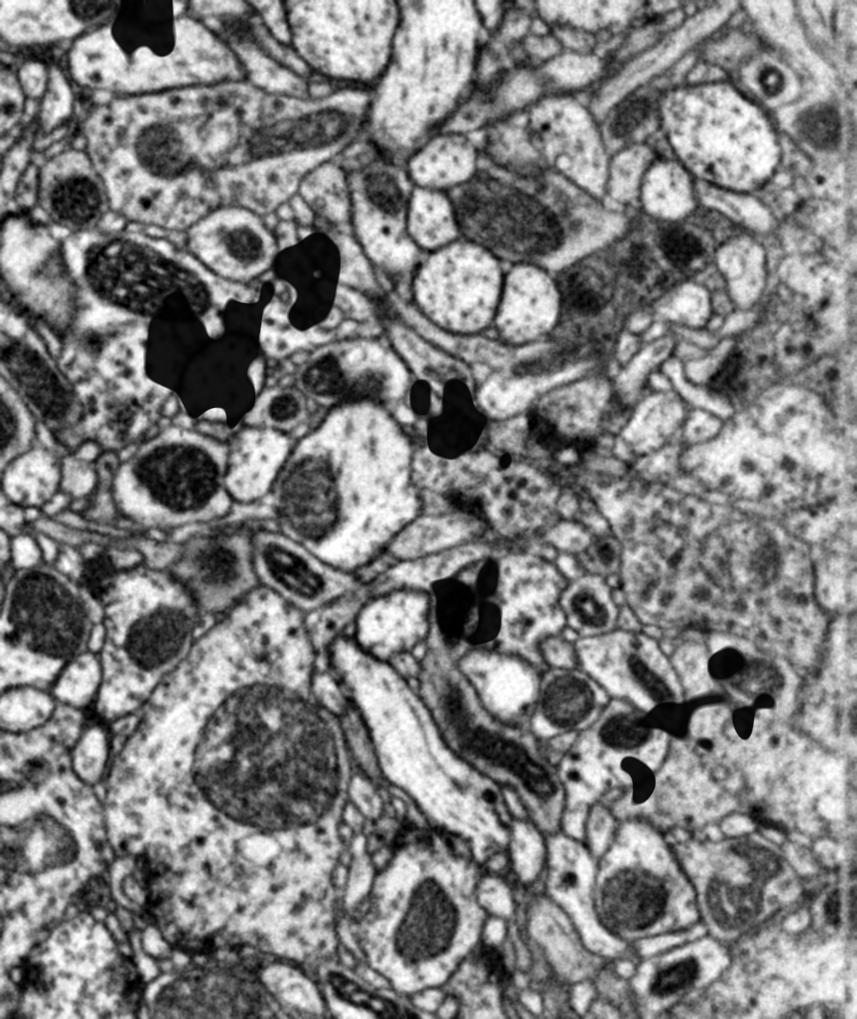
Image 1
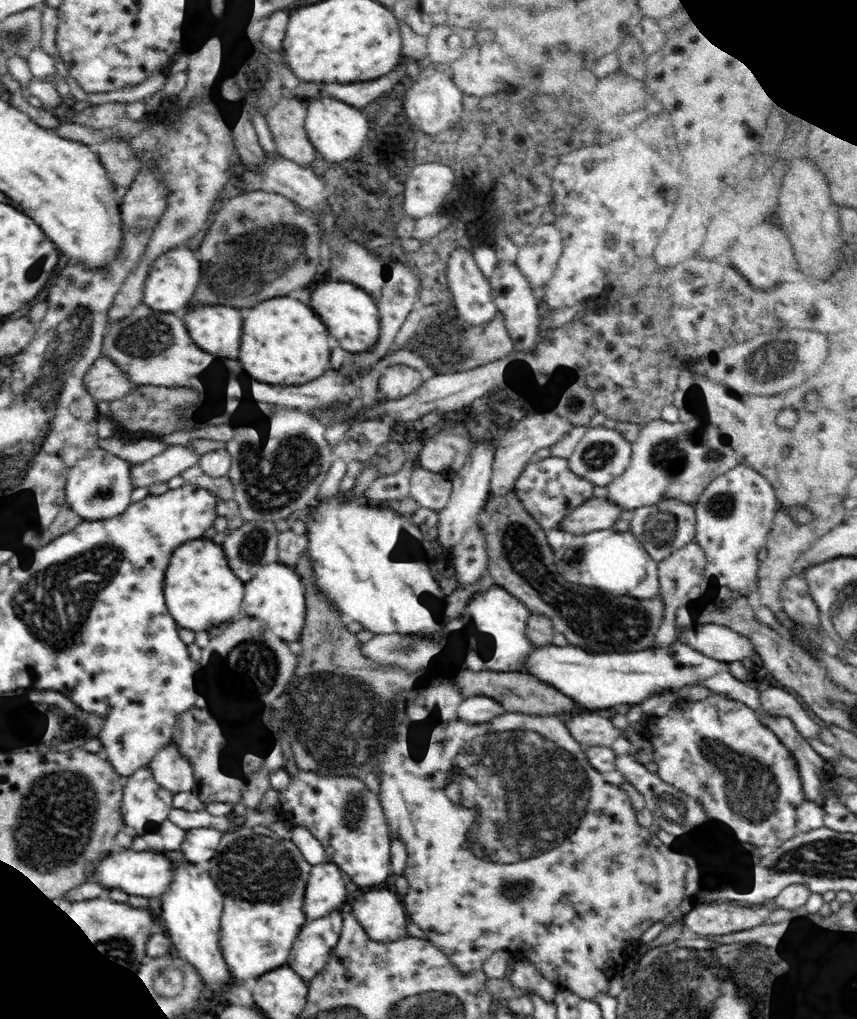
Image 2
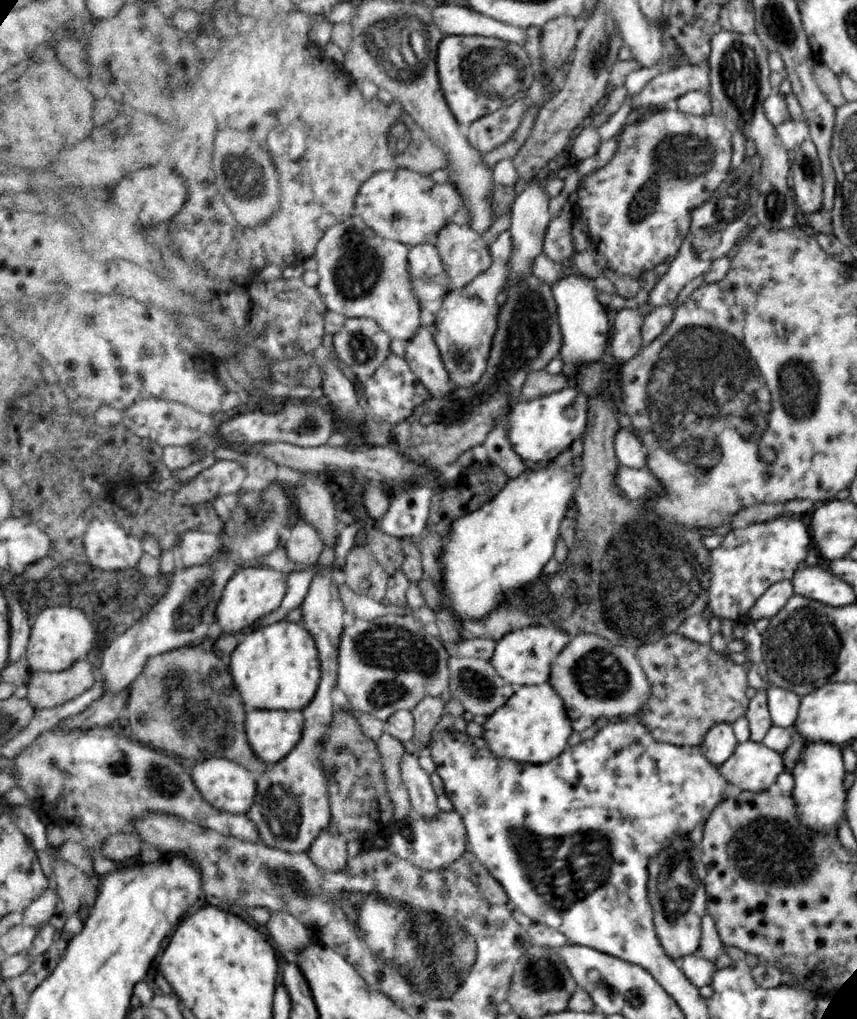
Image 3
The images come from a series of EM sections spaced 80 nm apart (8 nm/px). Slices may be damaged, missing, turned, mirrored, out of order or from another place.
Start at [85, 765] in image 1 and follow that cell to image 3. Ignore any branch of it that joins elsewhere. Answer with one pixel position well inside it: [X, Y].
[834, 527]

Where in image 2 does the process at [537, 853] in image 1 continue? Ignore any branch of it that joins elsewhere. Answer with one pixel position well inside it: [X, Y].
[718, 642]

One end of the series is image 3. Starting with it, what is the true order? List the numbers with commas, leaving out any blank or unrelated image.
3, 2, 1

